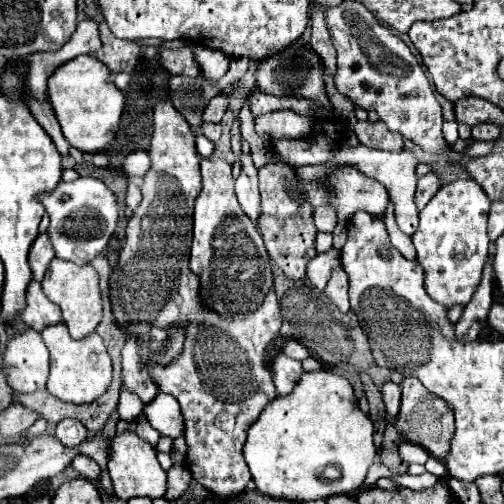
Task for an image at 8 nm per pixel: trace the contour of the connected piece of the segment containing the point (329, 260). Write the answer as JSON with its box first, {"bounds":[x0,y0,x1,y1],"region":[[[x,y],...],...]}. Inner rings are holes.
{"bounds":[308,248,340,290],"region":[[[332,248],[332,250],[324,252],[324,254],[318,254],[312,260],[312,264],[308,264],[308,278],[318,290],[324,290],[334,264],[336,266],[340,264],[340,252],[336,252],[336,248]]]}

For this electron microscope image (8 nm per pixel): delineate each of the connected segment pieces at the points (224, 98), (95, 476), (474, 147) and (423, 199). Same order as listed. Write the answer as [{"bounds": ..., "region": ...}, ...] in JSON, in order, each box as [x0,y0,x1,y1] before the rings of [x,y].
[{"bounds":[204,94,230,122],"region":[[[218,94],[214,100],[210,100],[208,108],[204,110],[204,122],[220,122],[224,112],[228,110],[228,102],[230,102],[230,94]]]},{"bounds":[72,456,102,480],"region":[[[86,456],[74,458],[72,468],[74,468],[80,476],[84,476],[84,478],[88,478],[88,480],[100,480],[100,474],[102,474],[102,468],[100,468],[94,460],[86,460]]]},{"bounds":[464,142,494,156],"region":[[[472,142],[472,144],[468,144],[468,148],[464,150],[464,154],[468,154],[468,156],[484,156],[484,154],[492,152],[492,146],[494,146],[494,142],[488,142],[488,144],[484,144],[484,142]]]},{"bounds":[416,172,442,210],"region":[[[428,172],[426,176],[422,176],[418,180],[418,190],[416,190],[416,206],[418,206],[418,210],[422,210],[428,204],[428,200],[440,190],[440,186],[442,186],[440,176],[434,174],[434,172]]]}]

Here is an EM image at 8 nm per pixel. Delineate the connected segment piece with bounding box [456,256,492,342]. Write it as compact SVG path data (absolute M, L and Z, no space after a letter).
M492 256L484 266L484 274L482 274L480 286L476 288L476 294L472 296L462 318L456 324L456 338L462 342L476 340L480 328L486 322L490 306L492 306Z

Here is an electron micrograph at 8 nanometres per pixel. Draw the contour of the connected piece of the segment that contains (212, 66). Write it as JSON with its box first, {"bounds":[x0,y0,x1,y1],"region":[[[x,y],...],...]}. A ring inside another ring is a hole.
{"bounds":[192,46,230,78],"region":[[[192,46],[192,52],[196,54],[196,60],[202,68],[204,78],[222,78],[228,72],[230,58],[224,52],[216,52],[212,48],[202,48],[202,46]]]}

